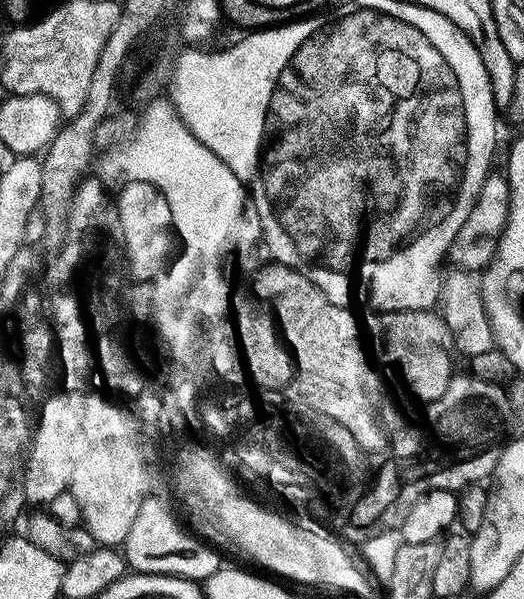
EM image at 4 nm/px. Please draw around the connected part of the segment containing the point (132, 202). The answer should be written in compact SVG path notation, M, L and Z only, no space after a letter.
M139 181L123 186L115 198L118 215L122 219L122 232L126 234L126 247L130 247L130 263L134 263L134 275L145 283L159 281L167 274L178 249L176 224L166 195L149 181Z

